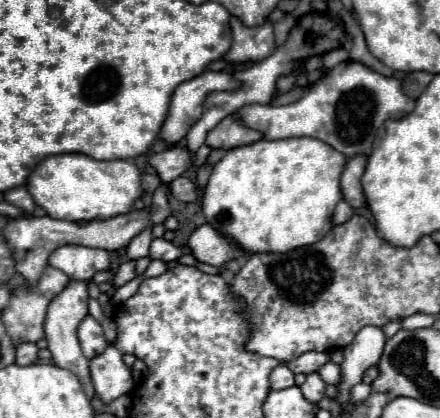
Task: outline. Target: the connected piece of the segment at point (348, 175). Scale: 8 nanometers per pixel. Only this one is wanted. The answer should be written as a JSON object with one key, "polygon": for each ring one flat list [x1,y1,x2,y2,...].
{"polygon":[[356,155,356,157,348,159,348,165,346,165,344,173,342,173,344,199,356,209,364,209,366,207,366,197,364,197,362,183,360,183,364,167,366,167,366,157,364,155]]}

